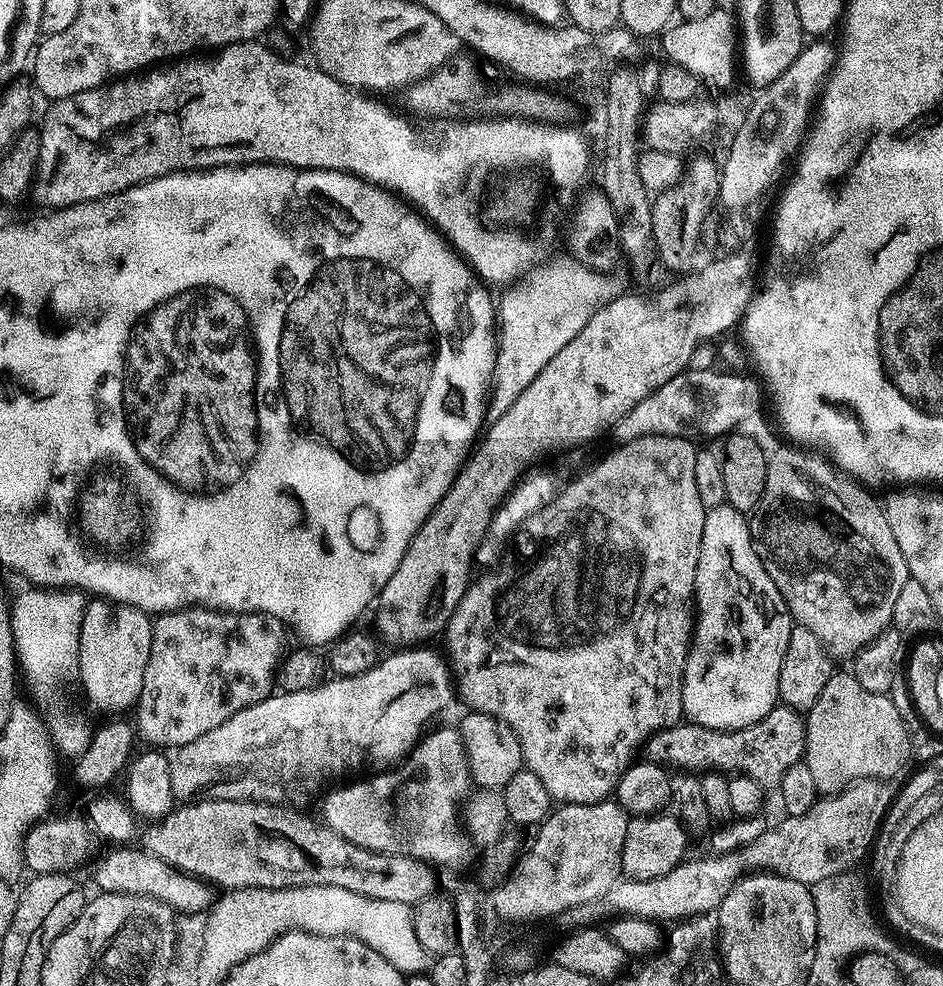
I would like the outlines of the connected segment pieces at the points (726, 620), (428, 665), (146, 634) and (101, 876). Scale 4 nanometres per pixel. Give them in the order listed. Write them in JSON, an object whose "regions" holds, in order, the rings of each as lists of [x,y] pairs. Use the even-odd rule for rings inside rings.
{"regions":[[[[720,502],[707,509],[704,514],[704,525],[702,526],[702,544],[698,554],[698,570],[696,571],[696,595],[694,597],[694,627],[692,630],[692,642],[688,646],[688,657],[684,663],[684,685],[682,686],[682,706],[684,716],[691,723],[718,730],[719,732],[733,732],[739,728],[750,726],[766,714],[770,714],[772,708],[777,707],[780,695],[778,694],[778,673],[782,671],[782,658],[786,658],[786,642],[790,642],[790,634],[794,627],[794,621],[782,594],[778,594],[778,586],[766,574],[758,554],[754,554],[754,542],[748,529],[749,517],[739,512],[734,506],[727,502]]],[[[413,646],[407,650],[393,651],[391,654],[393,656],[388,656],[385,658],[385,660],[383,657],[383,659],[381,659],[377,664],[375,664],[373,668],[371,668],[370,670],[366,670],[362,674],[358,674],[357,676],[336,676],[335,678],[327,679],[324,683],[319,684],[318,687],[311,688],[310,690],[298,690],[297,692],[285,692],[283,690],[277,691],[275,694],[266,697],[262,702],[258,702],[254,706],[246,706],[246,710],[238,710],[238,714],[234,714],[234,718],[230,718],[226,722],[222,722],[222,726],[218,726],[214,730],[210,730],[207,734],[202,734],[202,738],[194,738],[194,742],[186,742],[186,746],[182,746],[181,748],[175,749],[175,751],[171,753],[168,762],[168,765],[170,766],[170,786],[172,787],[173,797],[175,797],[175,799],[180,802],[201,802],[204,800],[253,800],[254,802],[266,802],[267,804],[283,805],[287,805],[289,802],[291,802],[293,805],[300,806],[300,803],[302,803],[303,800],[308,800],[311,798],[311,796],[316,795],[318,795],[317,797],[319,797],[321,793],[323,793],[325,789],[327,789],[329,786],[335,785],[337,782],[343,781],[340,780],[343,778],[343,776],[350,776],[346,778],[359,777],[361,775],[361,773],[359,772],[362,771],[363,768],[372,768],[368,770],[371,770],[373,773],[377,774],[379,772],[386,772],[389,768],[396,767],[396,765],[401,763],[401,761],[403,761],[405,757],[407,757],[408,753],[411,752],[412,749],[420,743],[422,739],[422,733],[425,731],[424,723],[426,723],[427,720],[431,718],[431,716],[438,715],[439,712],[442,711],[443,708],[451,702],[451,700],[454,700],[454,694],[450,683],[450,676],[447,672],[443,659],[441,657],[439,659],[436,653],[431,652],[431,650],[428,649],[428,646]]],[[[96,598],[85,607],[80,635],[80,678],[79,687],[85,701],[89,700],[100,712],[128,714],[136,707],[136,699],[142,694],[142,682],[146,674],[146,662],[150,662],[152,641],[152,620],[149,613],[139,612],[129,604],[113,604],[103,598]]],[[[116,846],[112,853],[100,864],[96,872],[97,889],[100,892],[117,892],[131,896],[149,896],[172,909],[173,913],[200,912],[211,909],[214,903],[213,889],[198,876],[173,868],[163,855],[155,856],[152,852],[143,852],[132,846]]]]}

